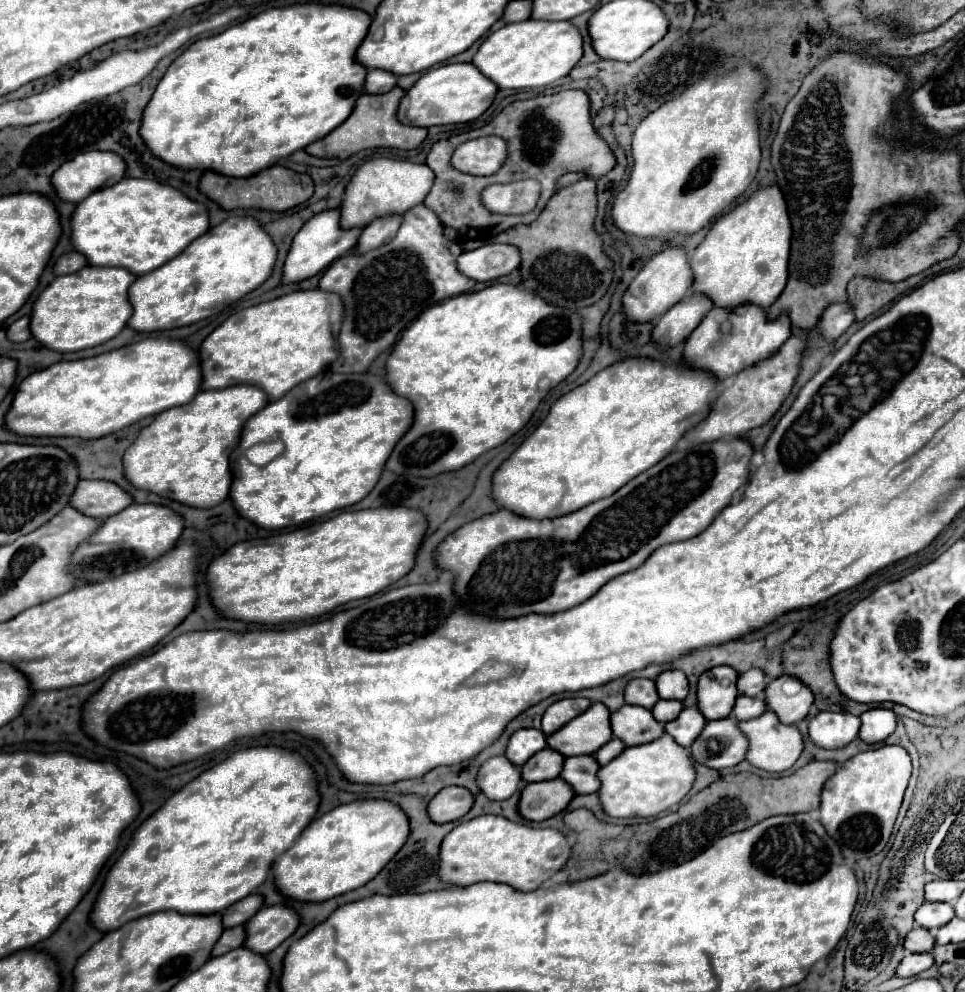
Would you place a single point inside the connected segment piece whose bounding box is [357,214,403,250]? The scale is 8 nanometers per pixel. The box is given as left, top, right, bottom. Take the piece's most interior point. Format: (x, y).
(381, 229)

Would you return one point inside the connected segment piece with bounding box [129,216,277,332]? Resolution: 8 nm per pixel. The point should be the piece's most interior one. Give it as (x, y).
(228, 261)

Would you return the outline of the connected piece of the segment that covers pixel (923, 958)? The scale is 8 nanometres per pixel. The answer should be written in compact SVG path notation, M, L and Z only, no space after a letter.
M907 952L897 968L897 976L917 976L919 972L927 970L935 964L935 958L931 952Z

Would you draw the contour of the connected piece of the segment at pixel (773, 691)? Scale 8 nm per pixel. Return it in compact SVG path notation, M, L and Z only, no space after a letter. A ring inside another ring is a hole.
M781 676L767 684L767 706L781 718L785 724L795 724L803 720L813 706L813 690L803 684L799 678Z

